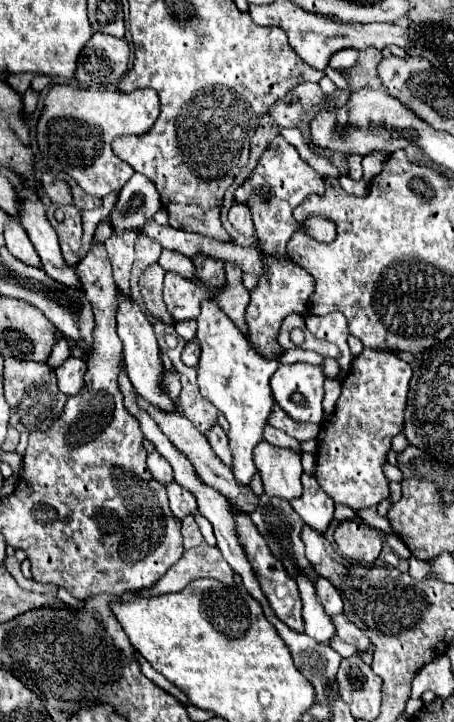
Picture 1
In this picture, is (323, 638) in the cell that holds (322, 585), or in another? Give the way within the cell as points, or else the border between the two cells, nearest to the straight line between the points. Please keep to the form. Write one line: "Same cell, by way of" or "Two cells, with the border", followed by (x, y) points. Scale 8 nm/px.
Two cells, with the border (315, 581), (315, 591), (318, 600), (322, 603), (324, 610), (332, 617)

